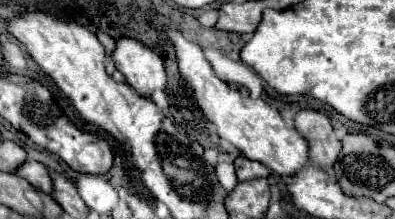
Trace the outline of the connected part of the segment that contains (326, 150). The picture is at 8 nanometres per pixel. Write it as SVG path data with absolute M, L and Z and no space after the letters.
M298 111L294 117L294 127L308 139L310 161L324 169L332 169L342 149L342 143L334 135L330 119L320 111Z

